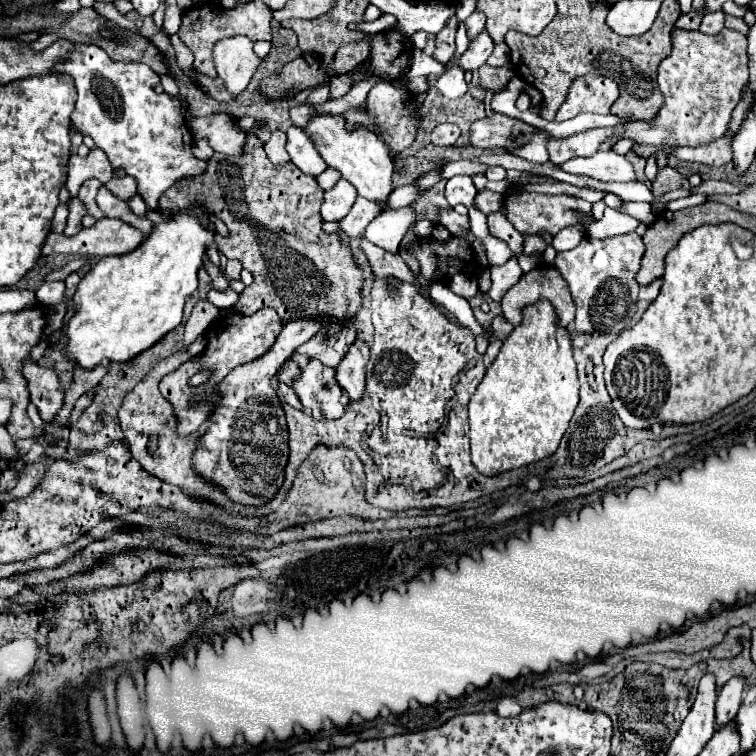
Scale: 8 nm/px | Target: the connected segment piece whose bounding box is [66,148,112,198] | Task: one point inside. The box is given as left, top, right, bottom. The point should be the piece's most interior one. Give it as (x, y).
(95, 165)

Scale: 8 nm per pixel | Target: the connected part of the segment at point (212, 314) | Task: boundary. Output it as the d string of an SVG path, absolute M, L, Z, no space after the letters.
M208 298L198 300L198 304L192 308L190 318L186 320L186 330L184 330L184 340L186 344L190 344L196 336L204 334L220 316L220 308L214 306L212 302L208 302Z

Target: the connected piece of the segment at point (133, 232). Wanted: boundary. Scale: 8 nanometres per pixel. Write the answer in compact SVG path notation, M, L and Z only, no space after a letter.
M102 218L92 228L84 228L74 238L50 232L42 244L42 256L50 254L82 254L82 256L112 256L132 252L144 234L122 220Z

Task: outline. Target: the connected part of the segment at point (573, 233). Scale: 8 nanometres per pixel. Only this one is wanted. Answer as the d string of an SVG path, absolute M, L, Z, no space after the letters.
M569 226L562 229L553 237L552 245L557 252L563 252L575 248L584 237L584 230L578 226Z

